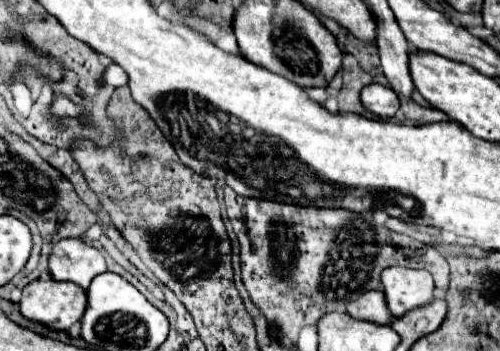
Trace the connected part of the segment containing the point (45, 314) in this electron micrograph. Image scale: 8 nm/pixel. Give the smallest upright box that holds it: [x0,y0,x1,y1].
[20,280,86,330]

